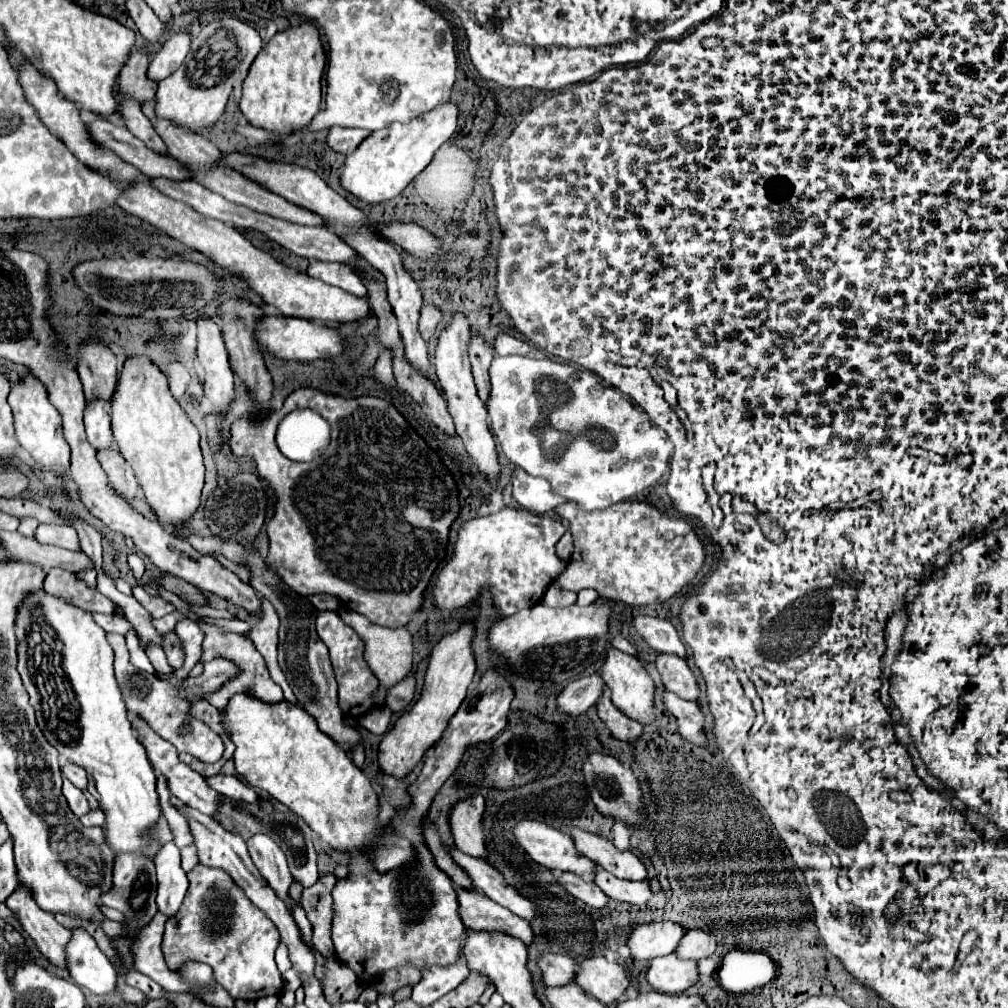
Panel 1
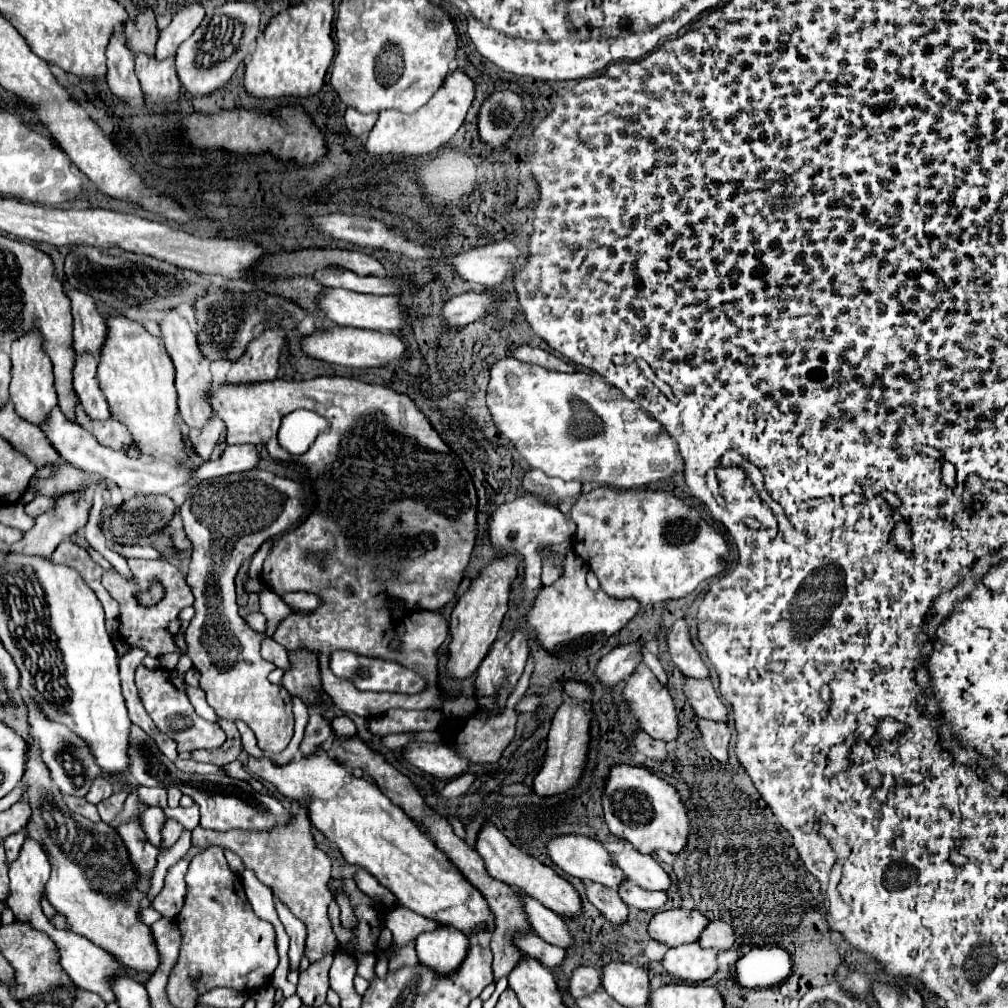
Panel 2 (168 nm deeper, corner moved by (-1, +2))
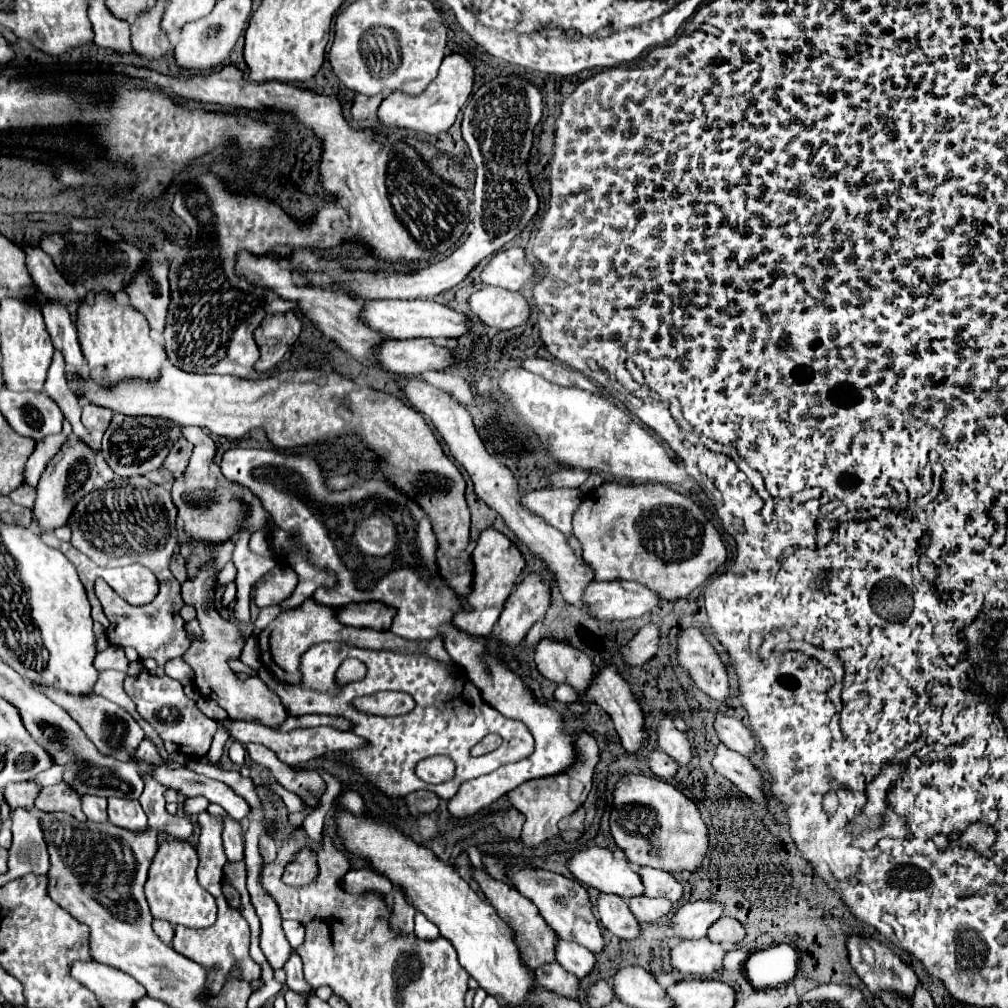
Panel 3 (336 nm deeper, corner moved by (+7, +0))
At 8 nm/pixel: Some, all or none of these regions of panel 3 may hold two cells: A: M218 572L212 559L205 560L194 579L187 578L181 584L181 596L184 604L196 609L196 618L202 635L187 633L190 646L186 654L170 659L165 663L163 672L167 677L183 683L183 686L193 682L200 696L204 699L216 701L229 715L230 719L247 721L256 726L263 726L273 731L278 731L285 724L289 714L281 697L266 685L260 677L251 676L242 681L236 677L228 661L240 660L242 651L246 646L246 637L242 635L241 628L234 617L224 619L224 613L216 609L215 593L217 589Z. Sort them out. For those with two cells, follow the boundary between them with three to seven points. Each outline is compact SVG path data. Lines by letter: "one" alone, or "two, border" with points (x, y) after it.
A: two, border (181, 656), (193, 673), (193, 681)

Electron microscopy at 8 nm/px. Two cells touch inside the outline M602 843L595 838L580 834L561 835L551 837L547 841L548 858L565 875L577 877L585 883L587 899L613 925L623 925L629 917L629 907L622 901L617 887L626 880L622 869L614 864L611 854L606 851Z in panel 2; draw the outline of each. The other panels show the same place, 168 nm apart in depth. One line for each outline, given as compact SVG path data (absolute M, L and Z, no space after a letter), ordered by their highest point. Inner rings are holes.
M580 834L555 836L547 841L548 858L557 868L564 871L565 875L577 877L584 883L593 882L605 887L617 888L626 880L626 876L622 869L614 864L611 854L606 850L599 840Z
M585 882L587 899L613 925L623 925L629 917L629 907L622 901L617 888Z

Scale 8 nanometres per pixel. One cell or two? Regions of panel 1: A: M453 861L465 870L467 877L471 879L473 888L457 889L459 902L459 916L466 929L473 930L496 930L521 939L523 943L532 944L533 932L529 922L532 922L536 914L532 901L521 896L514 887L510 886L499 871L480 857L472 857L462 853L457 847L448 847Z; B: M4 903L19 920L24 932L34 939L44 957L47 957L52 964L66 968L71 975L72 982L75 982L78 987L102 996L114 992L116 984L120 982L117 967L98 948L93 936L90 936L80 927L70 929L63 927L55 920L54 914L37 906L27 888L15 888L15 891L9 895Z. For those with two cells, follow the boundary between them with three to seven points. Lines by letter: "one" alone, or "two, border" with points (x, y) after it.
A: two, border (473, 889), (483, 892), (495, 902), (508, 908), (528, 922)
B: two, border (70, 929), (68, 940), (64, 944), (63, 949), (66, 967)

